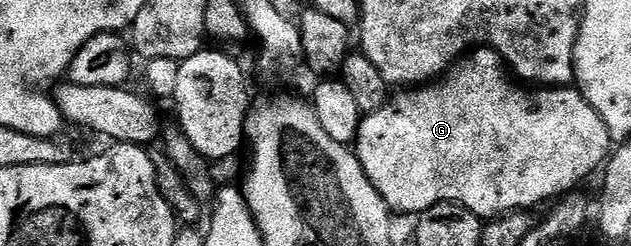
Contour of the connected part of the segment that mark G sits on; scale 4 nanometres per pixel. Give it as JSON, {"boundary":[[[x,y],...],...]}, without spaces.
{"boundary":[[[479,46],[469,54],[463,55],[445,73],[444,78],[437,82],[427,83],[425,86],[414,86],[409,90],[399,92],[402,93],[399,96],[397,93],[393,98],[387,100],[386,105],[380,110],[363,115],[356,141],[356,155],[358,161],[364,166],[364,174],[368,174],[372,186],[376,186],[380,198],[384,198],[384,202],[394,214],[398,214],[398,212],[421,214],[438,204],[459,204],[483,218],[497,218],[503,214],[517,213],[519,210],[534,210],[537,204],[542,204],[545,200],[553,201],[555,198],[569,193],[573,189],[570,187],[577,180],[592,175],[597,168],[599,171],[605,165],[612,151],[608,126],[604,126],[600,114],[596,114],[596,110],[592,110],[592,106],[583,98],[581,92],[570,86],[546,86],[541,90],[531,90],[512,79],[502,57],[492,48]]]}

